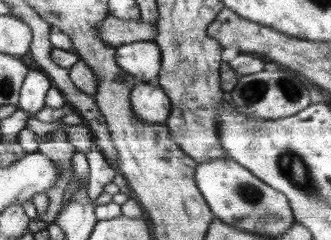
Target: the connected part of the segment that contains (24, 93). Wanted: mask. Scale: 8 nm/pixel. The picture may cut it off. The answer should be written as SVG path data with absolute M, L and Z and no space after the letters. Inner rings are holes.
M30 70L20 90L21 99L18 101L18 108L35 116L46 106L46 96L50 92L49 87L52 86L45 75L41 75L41 72L37 70Z

